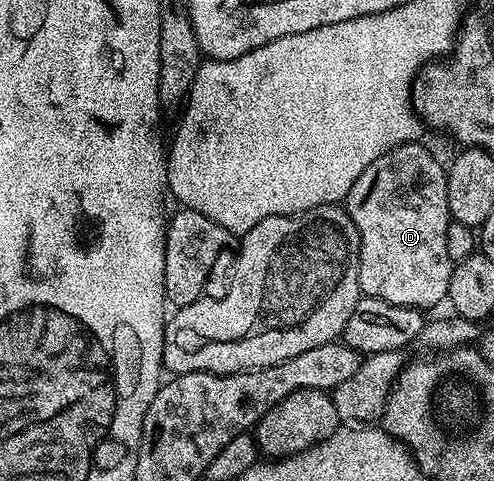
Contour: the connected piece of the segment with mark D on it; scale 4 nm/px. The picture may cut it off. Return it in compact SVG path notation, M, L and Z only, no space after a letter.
M421 142L401 144L398 148L392 148L387 154L375 158L375 162L371 162L367 166L367 170L363 170L363 174L359 174L355 186L351 186L351 190L343 201L343 207L359 230L359 286L365 296L374 296L376 300L391 302L395 306L407 306L408 308L420 308L422 310L428 310L432 304L437 304L440 300L442 303L448 297L449 279L453 273L455 262L447 254L447 226L451 219L449 203L447 202L447 168L444 163L441 165L421 145Z

